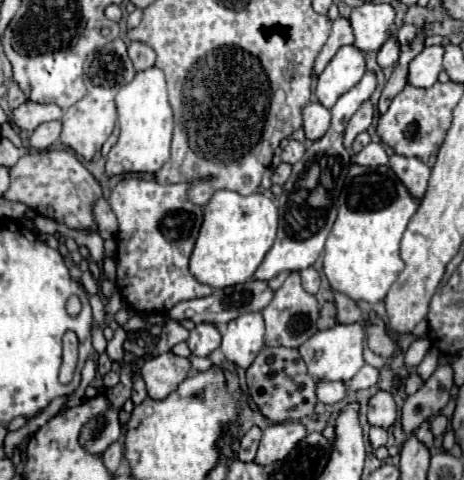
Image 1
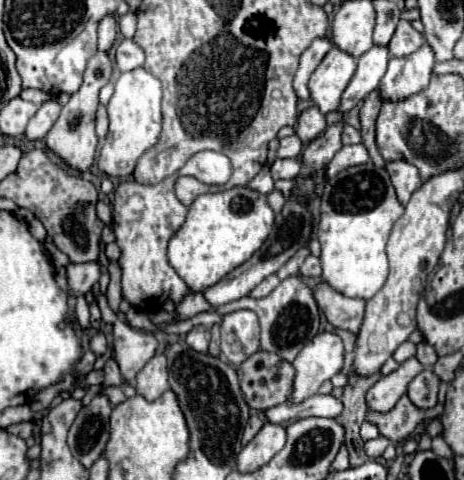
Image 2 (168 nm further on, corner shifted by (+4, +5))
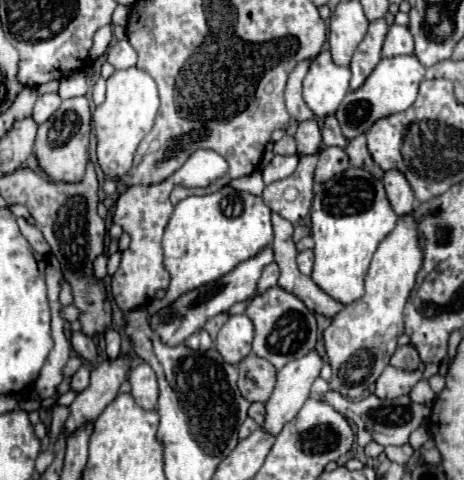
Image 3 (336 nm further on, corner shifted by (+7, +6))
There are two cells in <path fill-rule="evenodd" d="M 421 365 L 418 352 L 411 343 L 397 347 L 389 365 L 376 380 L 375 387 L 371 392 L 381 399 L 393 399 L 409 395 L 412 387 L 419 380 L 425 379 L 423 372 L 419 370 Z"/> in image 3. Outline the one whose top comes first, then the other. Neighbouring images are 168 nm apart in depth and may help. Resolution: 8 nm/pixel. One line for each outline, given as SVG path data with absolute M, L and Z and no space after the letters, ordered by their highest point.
M410 343L402 347L397 347L389 365L400 371L415 371L421 367L422 363L416 348L413 348Z
M388 365L385 370L382 371L378 380L376 380L375 387L371 392L381 399L398 398L409 395L412 387L414 387L419 380L423 379L425 379L425 376L419 369L415 371L400 371Z

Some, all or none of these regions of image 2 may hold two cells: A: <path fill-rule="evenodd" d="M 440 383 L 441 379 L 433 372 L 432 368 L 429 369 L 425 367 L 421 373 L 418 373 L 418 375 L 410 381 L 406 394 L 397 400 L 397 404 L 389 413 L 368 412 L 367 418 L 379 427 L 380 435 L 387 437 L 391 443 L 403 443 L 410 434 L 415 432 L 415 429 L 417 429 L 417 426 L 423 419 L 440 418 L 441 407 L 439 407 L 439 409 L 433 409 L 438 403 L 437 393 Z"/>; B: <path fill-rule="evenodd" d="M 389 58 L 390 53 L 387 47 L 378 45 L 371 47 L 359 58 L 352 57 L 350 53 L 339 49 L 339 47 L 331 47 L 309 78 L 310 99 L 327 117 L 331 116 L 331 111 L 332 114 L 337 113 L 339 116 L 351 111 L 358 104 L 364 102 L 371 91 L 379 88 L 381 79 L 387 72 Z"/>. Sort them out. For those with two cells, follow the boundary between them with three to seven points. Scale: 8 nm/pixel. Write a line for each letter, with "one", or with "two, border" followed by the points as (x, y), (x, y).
A: two, border (406, 394), (418, 408), (432, 409)
B: two, border (357, 58), (356, 68), (341, 93), (336, 112)

